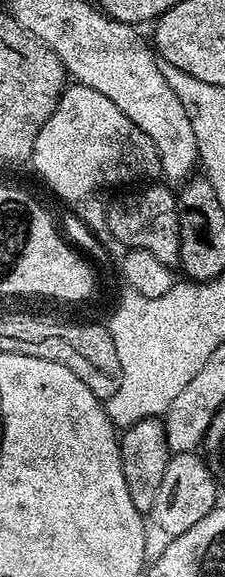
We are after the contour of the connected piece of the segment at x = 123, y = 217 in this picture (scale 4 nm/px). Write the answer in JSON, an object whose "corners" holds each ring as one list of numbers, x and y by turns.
{"corners":[[169,185,150,186,147,190,138,190,135,194,126,194,123,198,118,198,106,210,106,226,110,229,110,234,118,242,123,242,123,247,132,250,143,250,152,252,160,264,171,268,179,265,180,256,180,232,178,231,178,199,175,191]]}

